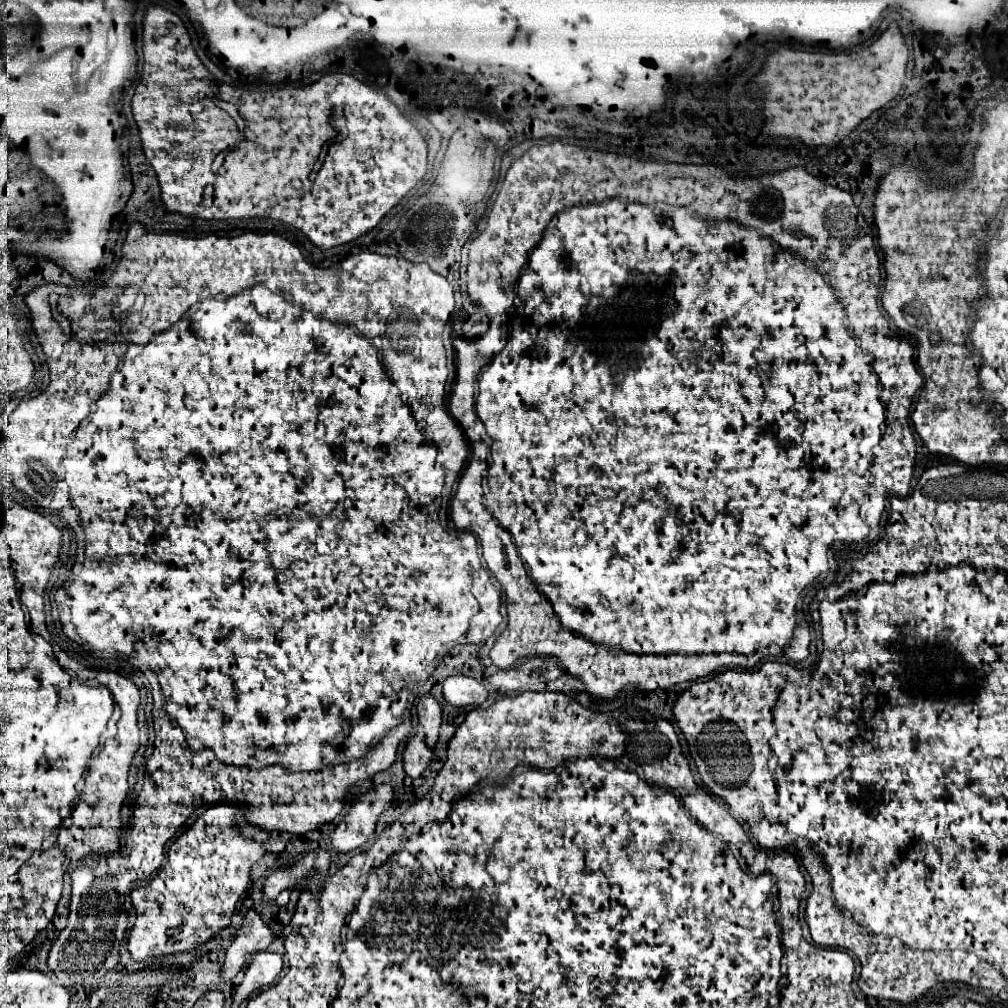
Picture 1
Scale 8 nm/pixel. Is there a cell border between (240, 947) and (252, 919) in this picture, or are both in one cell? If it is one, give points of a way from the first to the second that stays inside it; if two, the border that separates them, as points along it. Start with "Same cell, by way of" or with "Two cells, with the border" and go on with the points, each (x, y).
Same cell, by way of (257, 937)

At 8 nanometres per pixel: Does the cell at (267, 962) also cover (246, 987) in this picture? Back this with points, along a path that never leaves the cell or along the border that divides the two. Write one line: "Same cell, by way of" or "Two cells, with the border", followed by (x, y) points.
Same cell, by way of (255, 972)

